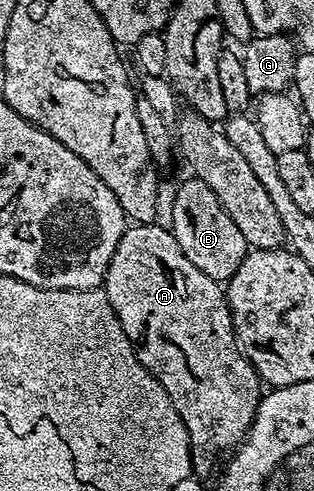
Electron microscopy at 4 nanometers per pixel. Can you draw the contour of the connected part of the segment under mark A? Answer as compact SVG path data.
M133 223L125 227L110 258L110 266L104 275L102 295L110 302L114 314L118 314L118 322L122 322L126 338L130 338L136 349L138 362L146 366L162 390L170 394L170 402L174 402L174 410L178 410L186 426L193 449L208 455L193 455L195 475L210 475L216 464L212 456L235 449L247 436L262 395L261 378L236 342L232 312L228 308L228 297L221 281L210 278L210 274L202 274L202 270L198 270L198 266L194 266L194 262L182 254L182 246L178 246L171 231L160 229L154 223Z

